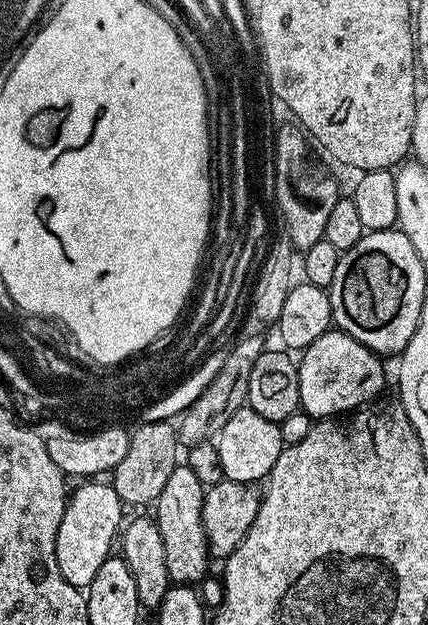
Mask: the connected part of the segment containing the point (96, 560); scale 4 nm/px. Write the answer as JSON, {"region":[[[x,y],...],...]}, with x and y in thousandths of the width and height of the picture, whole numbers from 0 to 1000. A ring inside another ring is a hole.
{"region":[[[215,766],[203,773],[187,773],[175,784],[166,784],[159,810],[150,814],[145,837],[136,843],[131,864],[131,893],[136,914],[145,914],[145,926],[164,933],[175,942],[203,944],[206,934],[229,920],[229,907],[257,890],[266,878],[266,867],[285,846],[280,814],[285,803],[266,786],[259,773]]]}

